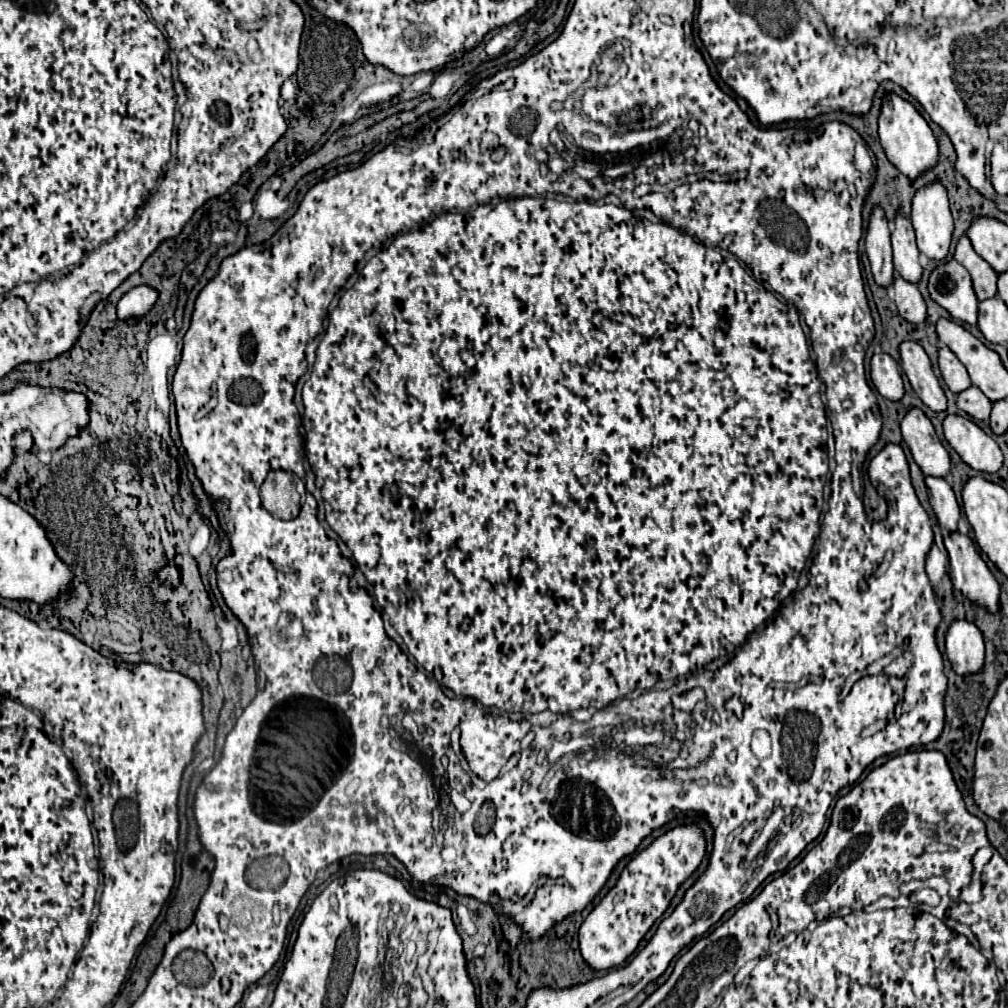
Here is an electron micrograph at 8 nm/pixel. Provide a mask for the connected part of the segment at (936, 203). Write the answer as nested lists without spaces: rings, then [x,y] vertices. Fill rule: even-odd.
[[[931,183],[917,191],[913,199],[911,225],[917,235],[919,251],[933,261],[943,261],[951,247],[953,219],[947,191],[941,183]]]

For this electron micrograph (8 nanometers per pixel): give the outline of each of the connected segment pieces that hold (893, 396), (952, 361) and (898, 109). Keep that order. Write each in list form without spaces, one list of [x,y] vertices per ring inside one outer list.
[[[875,353],[873,355],[873,359],[871,359],[871,379],[873,379],[873,385],[877,387],[877,391],[885,399],[889,399],[889,401],[903,399],[905,389],[903,389],[899,365],[887,353]]]
[[[945,345],[939,349],[939,369],[941,369],[941,375],[947,383],[947,387],[955,395],[959,395],[961,391],[971,387],[967,369],[963,367],[963,363],[959,363],[959,359],[955,359],[955,355],[951,355],[951,349]]]
[[[889,95],[881,107],[879,137],[881,137],[881,145],[885,149],[887,159],[909,179],[917,179],[927,169],[937,165],[939,147],[937,147],[937,141],[933,137],[931,127],[927,125],[927,121],[921,117],[921,113],[911,103],[903,101],[897,95]]]

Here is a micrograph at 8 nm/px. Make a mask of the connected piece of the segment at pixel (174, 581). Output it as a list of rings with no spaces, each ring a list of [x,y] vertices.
[[[169,563],[169,565],[165,565],[163,569],[159,569],[157,571],[157,577],[167,585],[167,587],[177,587],[179,585],[179,569],[177,569],[177,565],[173,565],[173,563]]]

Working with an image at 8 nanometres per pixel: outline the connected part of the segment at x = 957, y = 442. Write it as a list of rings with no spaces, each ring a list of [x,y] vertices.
[[[947,415],[943,429],[949,445],[971,469],[997,473],[1003,467],[1003,453],[999,445],[973,421],[961,415]]]

